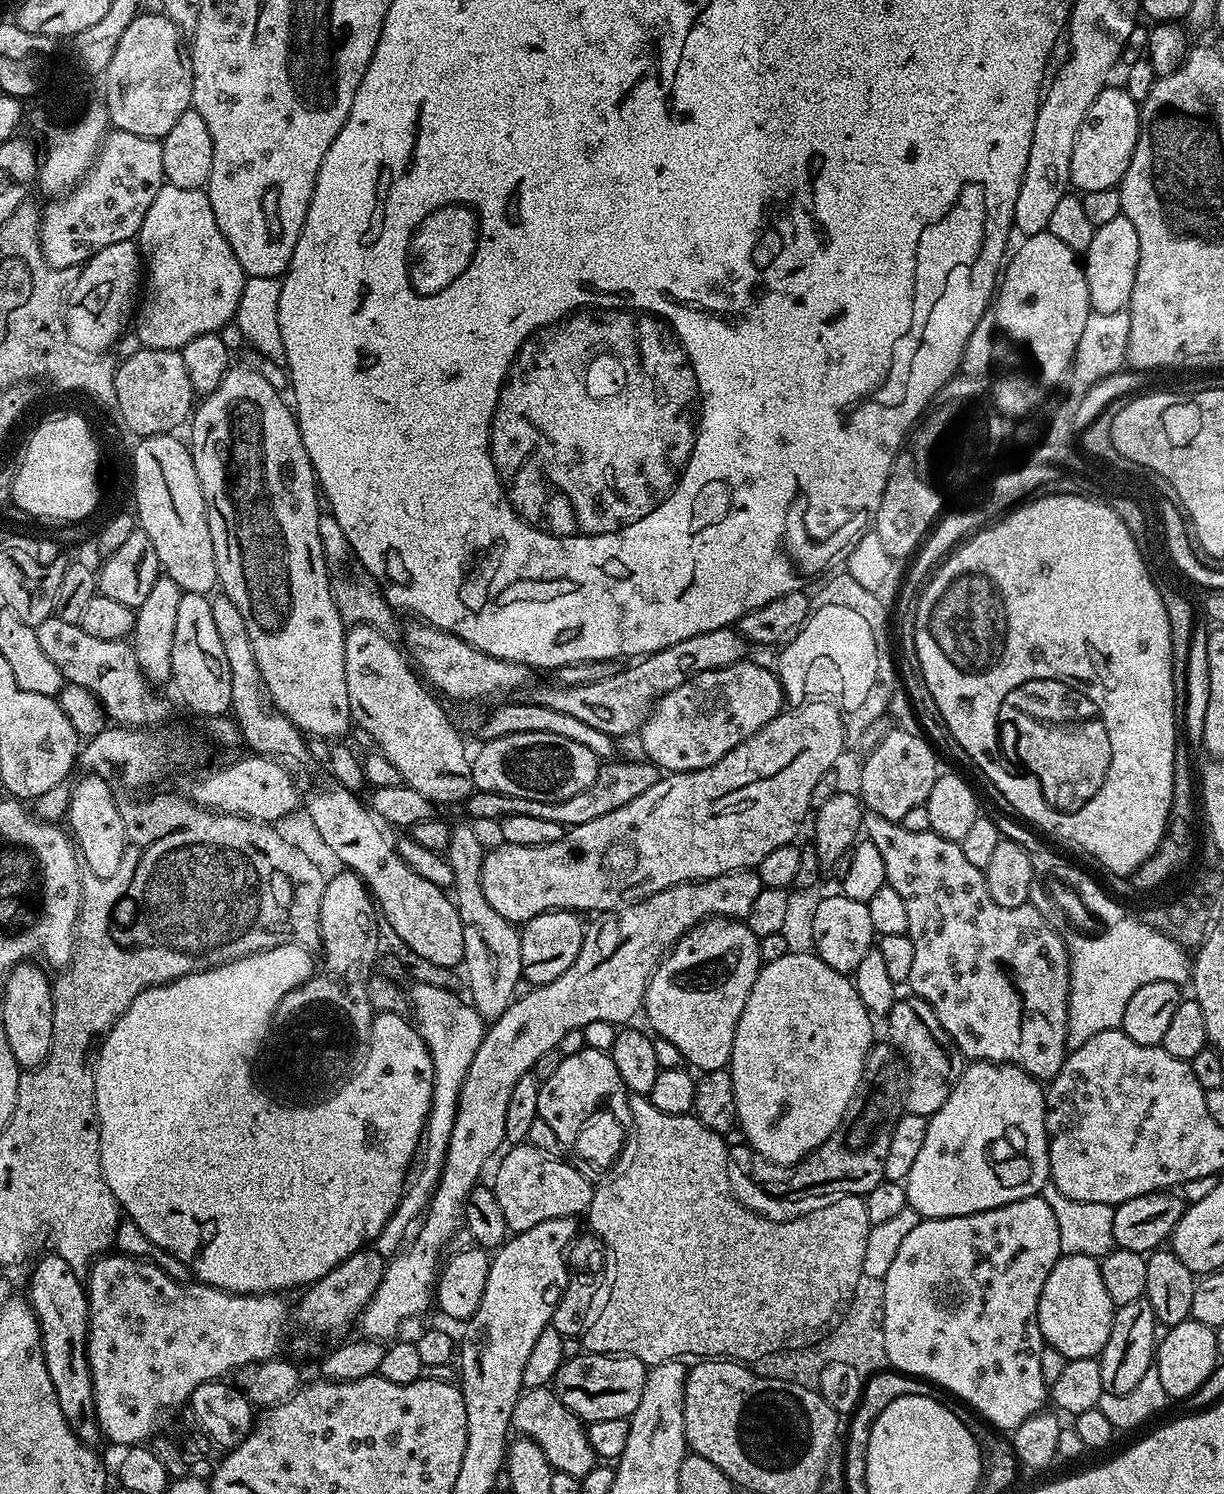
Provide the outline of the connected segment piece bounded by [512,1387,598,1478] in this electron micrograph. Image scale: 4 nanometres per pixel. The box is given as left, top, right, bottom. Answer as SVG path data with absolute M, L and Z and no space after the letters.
M551 1387L524 1388L514 1406L512 1426L521 1437L542 1446L542 1454L546 1454L548 1465L557 1472L574 1474L582 1478L586 1474L590 1474L592 1468L597 1467L598 1457L588 1441L585 1421L581 1420L579 1416L575 1416L556 1397L555 1391Z

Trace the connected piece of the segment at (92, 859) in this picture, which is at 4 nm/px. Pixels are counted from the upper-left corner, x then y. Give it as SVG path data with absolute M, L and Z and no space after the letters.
M84 774L76 785L71 785L66 813L66 828L74 841L74 847L83 867L98 878L110 878L122 866L122 854L126 846L126 826L122 826L122 814L118 814L117 797L112 797L112 788L100 774Z

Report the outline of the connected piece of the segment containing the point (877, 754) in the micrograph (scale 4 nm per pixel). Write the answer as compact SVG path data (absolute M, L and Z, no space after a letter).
M896 728L888 732L876 744L876 749L864 760L860 768L858 795L868 812L878 814L887 820L899 821L914 806L924 805L938 775L935 747L919 731L907 732Z

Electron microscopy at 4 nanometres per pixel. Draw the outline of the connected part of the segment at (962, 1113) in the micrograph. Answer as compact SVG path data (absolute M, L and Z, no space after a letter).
M978 1060L967 1065L969 1068L959 1073L956 1085L950 1090L950 1098L942 1102L942 1110L938 1110L928 1117L926 1126L926 1143L918 1153L908 1179L903 1181L904 1189L908 1195L908 1207L912 1208L925 1220L938 1218L954 1218L955 1216L969 1216L986 1210L994 1210L998 1206L1006 1206L1010 1202L1018 1202L1022 1198L1041 1195L1045 1184L1049 1183L1048 1174L1048 1131L1044 1125L1044 1098L1045 1089L1041 1081L1034 1079L1028 1072L1023 1072L1013 1064L991 1064L989 1060Z

